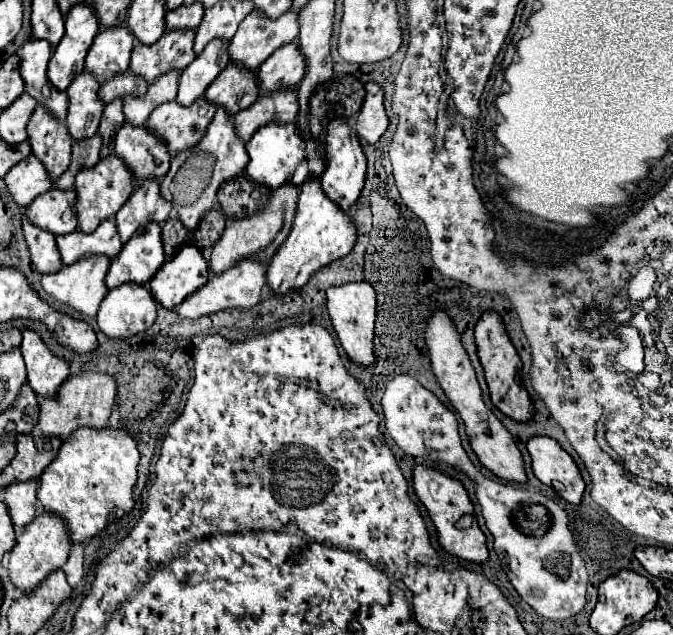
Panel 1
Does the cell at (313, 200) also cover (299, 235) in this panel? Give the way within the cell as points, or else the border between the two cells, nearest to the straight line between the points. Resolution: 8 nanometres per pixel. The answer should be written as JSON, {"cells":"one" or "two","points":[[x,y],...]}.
{"cells":"one","points":[[313,228]]}

